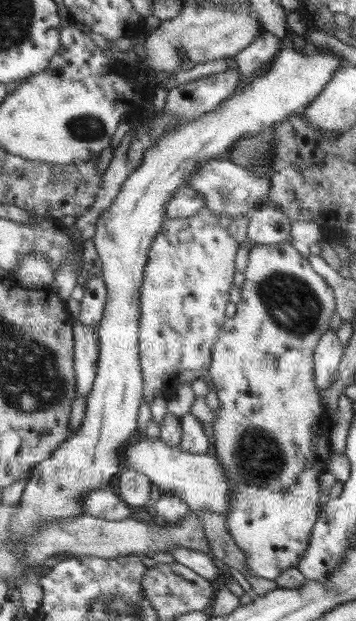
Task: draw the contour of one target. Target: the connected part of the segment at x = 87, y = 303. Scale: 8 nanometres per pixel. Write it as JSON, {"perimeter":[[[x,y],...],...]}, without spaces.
{"perimeter":[[[100,276],[92,277],[83,285],[83,290],[83,298],[79,302],[81,309],[78,321],[82,326],[96,330],[100,324],[107,297],[104,279]]]}

